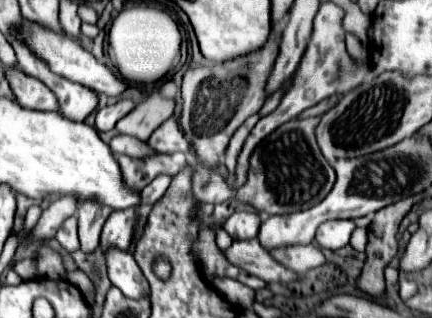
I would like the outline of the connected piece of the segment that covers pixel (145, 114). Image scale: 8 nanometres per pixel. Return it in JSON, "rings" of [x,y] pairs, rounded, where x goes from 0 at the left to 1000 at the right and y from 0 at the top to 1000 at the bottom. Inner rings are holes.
{"rings":[[[354,289],[336,321],[317,327],[299,365],[271,384],[271,409],[280,421],[313,428],[322,440],[340,440],[363,396],[373,396],[405,352],[405,314],[377,308],[373,289]]]}

